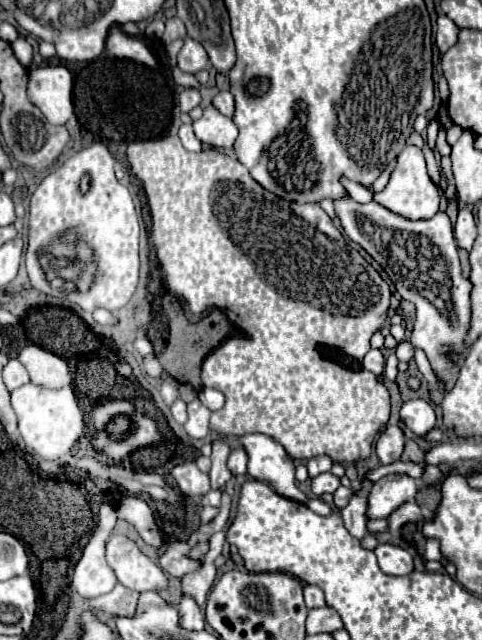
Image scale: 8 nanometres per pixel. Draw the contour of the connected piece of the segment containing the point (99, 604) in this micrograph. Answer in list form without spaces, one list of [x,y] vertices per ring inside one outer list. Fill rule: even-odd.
[[[117,583],[111,593],[89,601],[89,605],[93,611],[101,611],[105,615],[129,615],[129,613],[135,613],[137,599],[139,599],[139,593]]]

